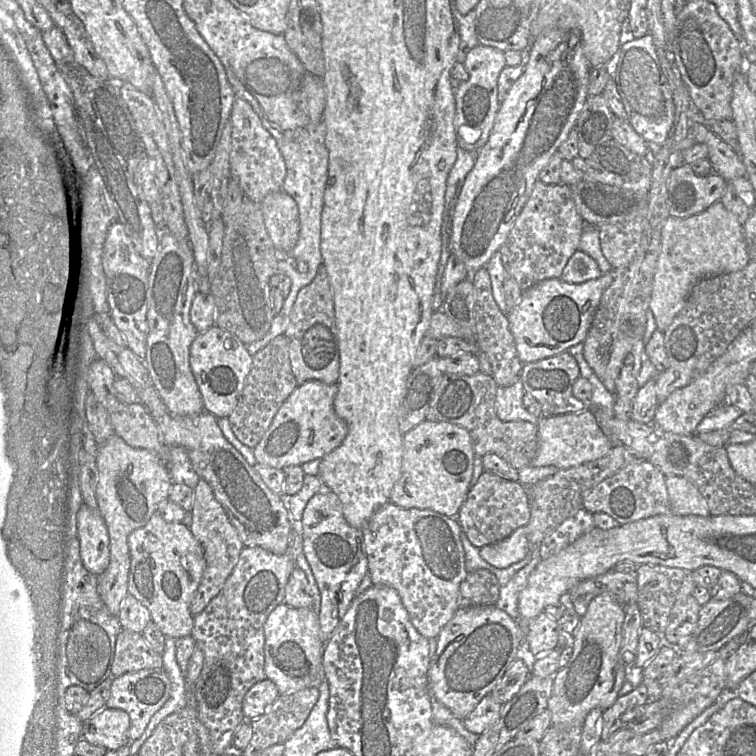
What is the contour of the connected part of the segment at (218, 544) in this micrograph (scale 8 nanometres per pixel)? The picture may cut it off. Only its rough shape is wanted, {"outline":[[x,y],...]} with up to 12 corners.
{"outline":[[202,478],[189,528],[206,561],[190,604],[201,613],[245,546]]}

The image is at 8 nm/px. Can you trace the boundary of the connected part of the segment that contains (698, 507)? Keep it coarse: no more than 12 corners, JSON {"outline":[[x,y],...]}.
{"outline":[[665,475],[671,513],[711,515],[692,481]]}

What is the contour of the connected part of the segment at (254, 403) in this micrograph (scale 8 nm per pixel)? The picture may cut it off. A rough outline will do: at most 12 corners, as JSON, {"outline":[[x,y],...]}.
{"outline":[[288,340],[252,356],[227,417],[253,449],[297,386]]}

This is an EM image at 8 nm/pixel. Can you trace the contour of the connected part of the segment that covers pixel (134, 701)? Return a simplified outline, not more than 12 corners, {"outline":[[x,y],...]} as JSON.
{"outline":[[162,668],[113,678],[106,708],[129,715],[129,741],[168,700]]}

